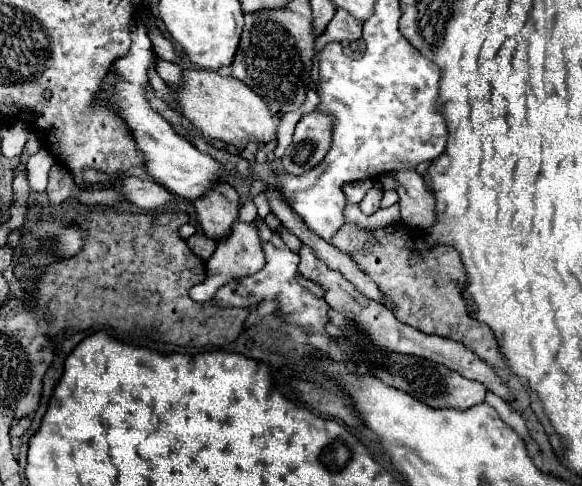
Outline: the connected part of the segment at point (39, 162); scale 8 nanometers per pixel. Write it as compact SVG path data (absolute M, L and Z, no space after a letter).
M40 149L36 155L30 157L26 173L28 173L28 181L32 185L32 191L36 191L36 193L46 191L48 171L50 171L52 163L54 163L54 157L50 155L48 149Z

